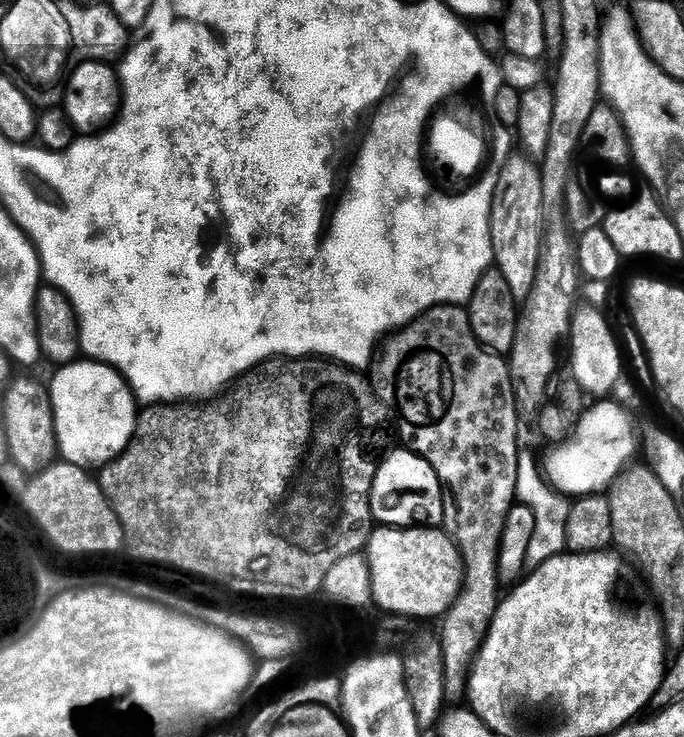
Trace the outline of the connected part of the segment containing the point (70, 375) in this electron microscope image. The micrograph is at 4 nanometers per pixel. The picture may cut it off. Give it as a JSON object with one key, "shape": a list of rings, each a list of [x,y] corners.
{"shape":[[[81,359],[75,364],[65,364],[50,383],[53,418],[56,420],[56,440],[59,455],[69,464],[89,470],[99,469],[112,460],[117,460],[136,433],[138,401],[128,383],[116,369],[108,364],[98,364],[94,360]]]}

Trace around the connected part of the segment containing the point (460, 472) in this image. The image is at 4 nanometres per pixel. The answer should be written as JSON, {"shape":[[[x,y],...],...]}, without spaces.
{"shape":[[[441,306],[423,312],[405,328],[399,329],[383,341],[371,365],[370,383],[383,404],[388,405],[398,421],[398,436],[404,439],[403,447],[417,452],[438,474],[441,484],[451,493],[476,492],[477,516],[452,516],[446,520],[450,535],[460,546],[464,559],[464,591],[443,617],[444,637],[444,698],[448,702],[465,699],[468,677],[476,653],[484,645],[488,627],[496,616],[502,599],[500,592],[500,535],[508,521],[508,511],[517,503],[520,436],[516,433],[516,395],[512,389],[512,370],[503,355],[490,352],[478,342],[470,326],[470,318],[456,306]]]}

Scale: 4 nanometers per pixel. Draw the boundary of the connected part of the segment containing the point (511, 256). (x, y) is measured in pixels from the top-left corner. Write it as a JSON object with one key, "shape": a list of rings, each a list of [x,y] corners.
{"shape":[[[525,155],[501,163],[491,208],[491,246],[495,265],[518,300],[529,296],[542,255],[543,207],[539,167]]]}

